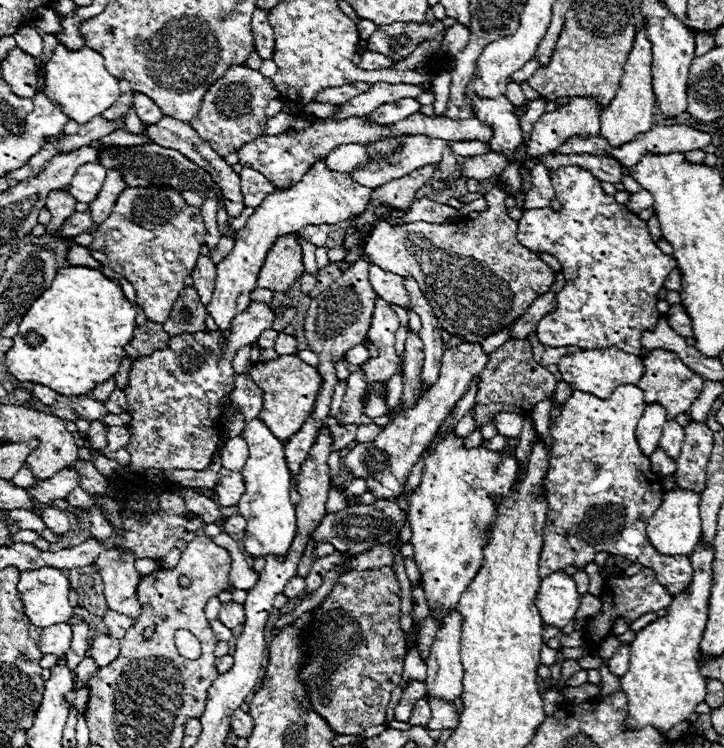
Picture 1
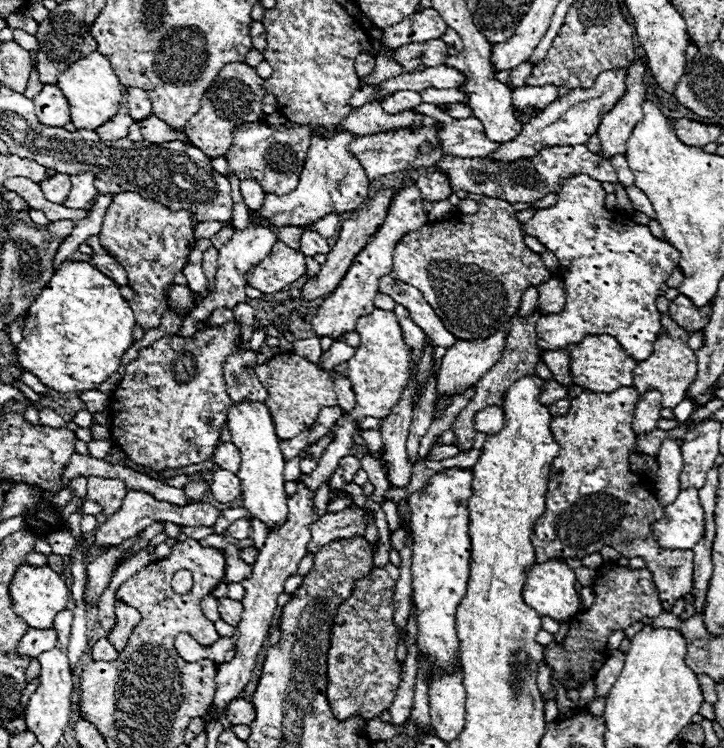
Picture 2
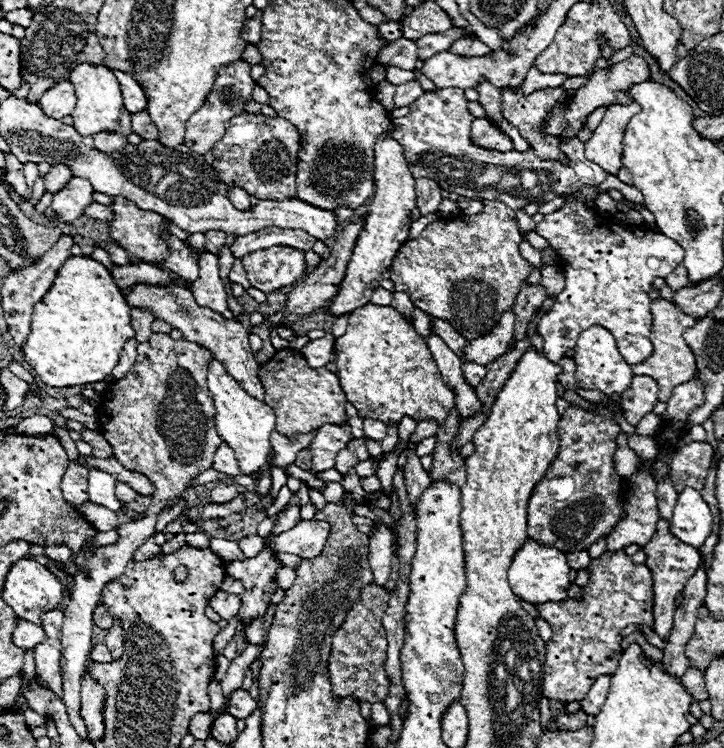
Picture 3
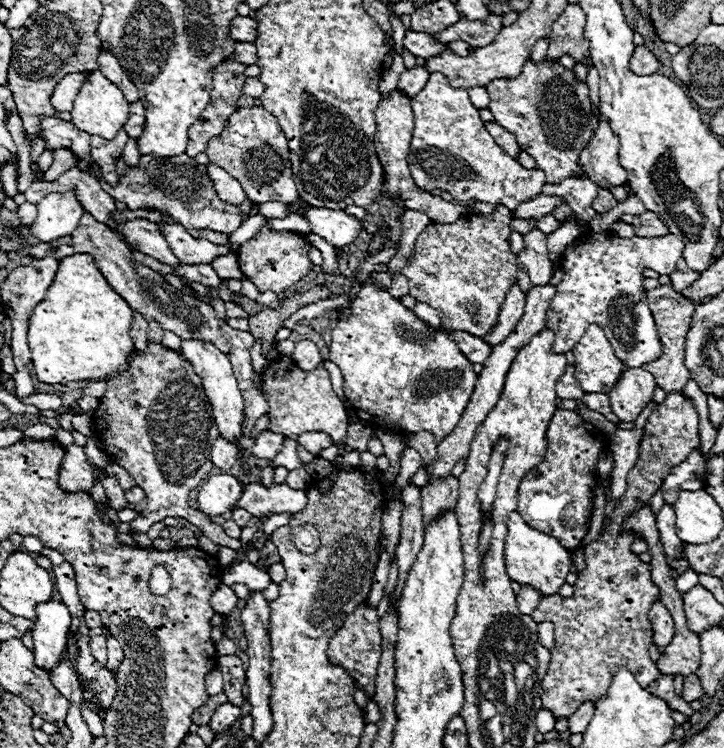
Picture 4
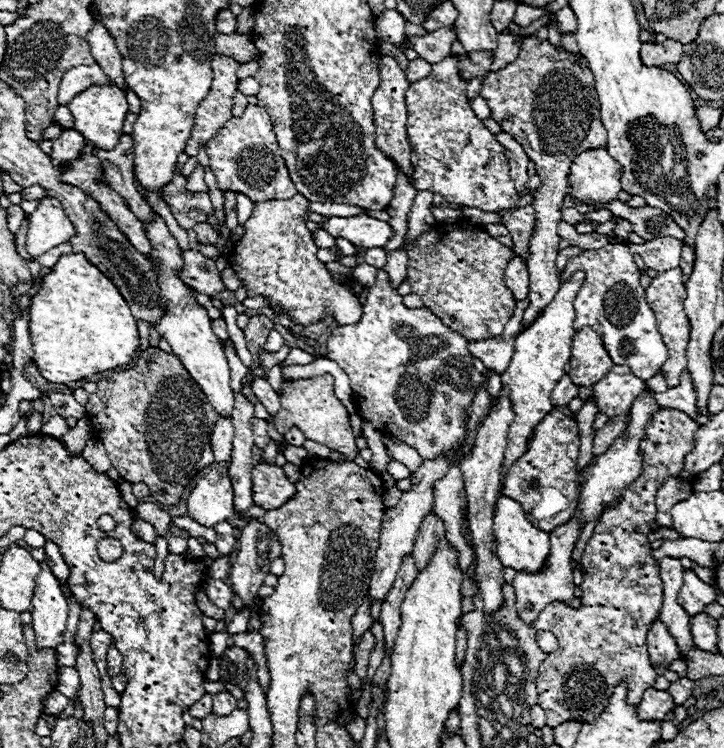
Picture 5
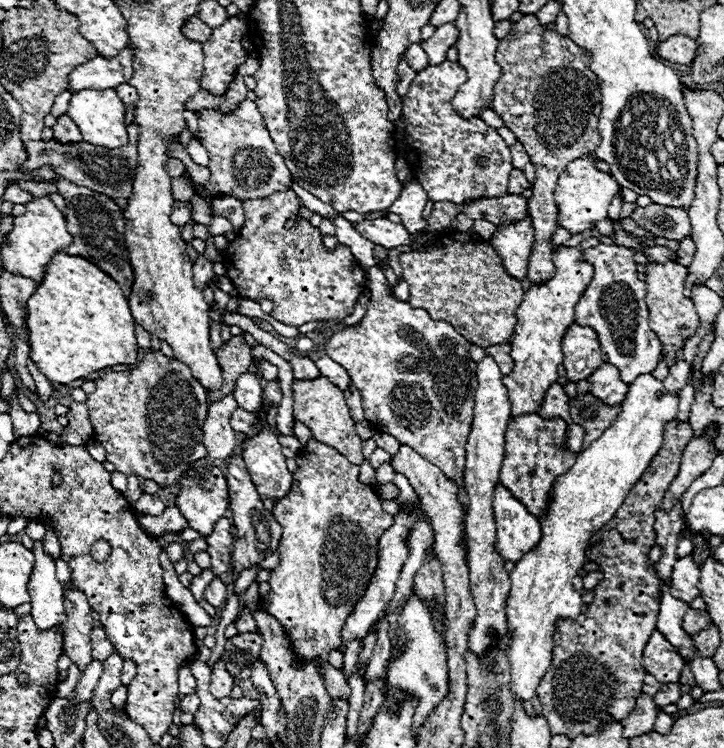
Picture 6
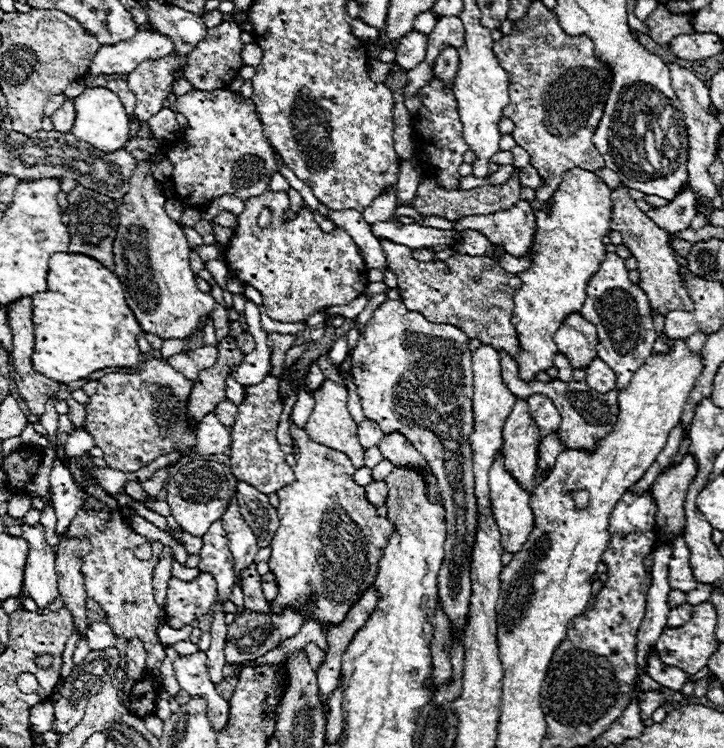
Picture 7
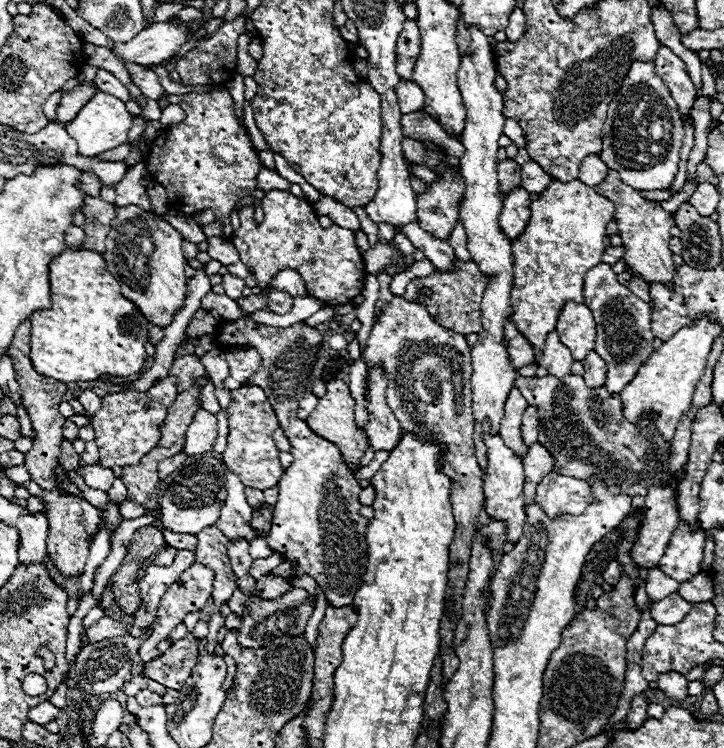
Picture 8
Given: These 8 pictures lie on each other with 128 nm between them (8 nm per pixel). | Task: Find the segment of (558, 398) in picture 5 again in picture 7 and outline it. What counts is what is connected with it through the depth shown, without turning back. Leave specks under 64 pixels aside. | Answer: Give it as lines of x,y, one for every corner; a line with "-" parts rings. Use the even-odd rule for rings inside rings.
534,394
528,398
528,404
530,404
530,416
536,422
542,438
560,426
560,414
556,412
554,404
546,396

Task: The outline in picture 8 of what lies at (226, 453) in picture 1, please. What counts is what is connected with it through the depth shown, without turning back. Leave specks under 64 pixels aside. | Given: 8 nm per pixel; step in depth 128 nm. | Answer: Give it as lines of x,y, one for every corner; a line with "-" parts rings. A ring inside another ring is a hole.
198,410
192,418
192,424
186,430
186,444
183,450
186,450
188,456
210,452
216,436
218,436
216,416
206,410
-
98,464
86,466
82,476
90,488
98,488
98,490
108,490
112,486
112,480
114,480
114,472
110,468
102,468

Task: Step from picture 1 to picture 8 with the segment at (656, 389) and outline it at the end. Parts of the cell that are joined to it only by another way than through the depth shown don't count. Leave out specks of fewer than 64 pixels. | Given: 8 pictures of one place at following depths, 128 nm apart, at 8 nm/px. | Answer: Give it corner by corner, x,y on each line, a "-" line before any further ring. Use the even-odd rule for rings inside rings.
610,168
606,178
600,184
596,184
596,190
600,190
600,194
604,194
616,206
614,218
618,220
618,230
624,240
624,260
628,262
628,266
632,266
632,270
636,270
646,282
664,282
672,286
674,264
672,252
668,250
668,242
672,238
670,228
674,226
672,214
658,206
656,200
642,198
638,190
632,190
628,184
624,184
620,180
620,174
616,174
616,170

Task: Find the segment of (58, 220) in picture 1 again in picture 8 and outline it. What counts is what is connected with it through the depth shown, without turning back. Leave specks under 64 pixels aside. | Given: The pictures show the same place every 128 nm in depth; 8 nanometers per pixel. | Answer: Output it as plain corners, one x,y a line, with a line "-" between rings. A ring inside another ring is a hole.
78,84
76,88
72,88
70,92
64,94
64,98
60,100
58,106
58,120
60,122
70,122
72,118
76,118
76,114
84,108
84,104
88,102
88,98
92,98
92,94
96,94
98,88
94,84

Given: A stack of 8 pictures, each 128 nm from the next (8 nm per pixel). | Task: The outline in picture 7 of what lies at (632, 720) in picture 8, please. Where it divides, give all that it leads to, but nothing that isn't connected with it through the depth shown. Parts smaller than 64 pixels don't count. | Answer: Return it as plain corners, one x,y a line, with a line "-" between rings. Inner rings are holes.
656,690
652,692
640,692
638,694
638,702
640,702
640,714
642,714
642,720
648,720
652,716
652,712
664,704
664,696

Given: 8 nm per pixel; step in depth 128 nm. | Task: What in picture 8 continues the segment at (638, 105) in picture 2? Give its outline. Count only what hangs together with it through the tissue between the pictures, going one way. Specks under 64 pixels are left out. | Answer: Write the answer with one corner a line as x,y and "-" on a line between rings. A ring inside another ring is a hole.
552,180
538,200
530,202
530,212
526,232
512,242
516,262
510,304
514,310
512,322
534,346
538,358
544,340
548,332
554,330
566,300
580,304
584,302
584,274
596,266
604,254
606,224
612,220
614,204
580,180

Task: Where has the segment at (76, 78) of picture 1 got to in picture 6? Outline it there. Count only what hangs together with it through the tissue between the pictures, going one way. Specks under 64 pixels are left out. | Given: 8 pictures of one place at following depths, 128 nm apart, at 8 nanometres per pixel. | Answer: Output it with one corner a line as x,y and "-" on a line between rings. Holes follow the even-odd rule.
80,90
72,96
68,116
76,122
82,140
88,144
104,146
104,148
120,148
128,142
126,120
124,120
124,102
118,98
116,90

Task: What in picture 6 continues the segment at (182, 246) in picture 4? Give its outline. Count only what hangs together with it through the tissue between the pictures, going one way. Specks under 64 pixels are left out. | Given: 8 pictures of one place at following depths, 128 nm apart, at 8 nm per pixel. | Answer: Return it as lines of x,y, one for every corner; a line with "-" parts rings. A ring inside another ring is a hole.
128,124
128,144
120,150
108,150
108,162
104,162
104,148
102,146
88,146
88,142
70,142
62,144
52,140
36,140
36,142
24,142
26,160
22,164
22,170
40,168
44,164
50,164
56,174
62,178
68,178
68,182
76,182
78,186
88,186
92,190
100,190
102,194
108,194
112,200
116,198
130,198
132,194
132,178
136,170
136,144
138,144
140,128
138,124

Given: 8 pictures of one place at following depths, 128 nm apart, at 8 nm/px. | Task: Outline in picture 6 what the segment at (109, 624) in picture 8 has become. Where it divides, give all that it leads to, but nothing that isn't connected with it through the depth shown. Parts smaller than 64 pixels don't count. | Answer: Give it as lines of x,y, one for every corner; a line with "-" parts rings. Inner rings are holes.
102,626
94,628
92,634
90,634
90,638
92,638
92,658
104,660
104,658
108,658
110,654
116,652
114,646
110,644
110,640
108,640
108,636
106,636
106,632
104,632

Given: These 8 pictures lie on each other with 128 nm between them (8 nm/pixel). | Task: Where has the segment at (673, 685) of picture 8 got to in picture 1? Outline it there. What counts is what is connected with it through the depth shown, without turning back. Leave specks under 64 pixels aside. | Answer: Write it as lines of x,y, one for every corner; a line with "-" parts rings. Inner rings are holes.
618,386
608,400
574,392
562,404
560,416
552,420
554,444
544,480
548,520
540,552
542,578
566,566
584,568
596,552
610,552
654,570
658,582
672,596
690,586
690,558
664,556
648,542
646,520
660,508
664,490
636,440
636,424
644,408
646,402
638,386

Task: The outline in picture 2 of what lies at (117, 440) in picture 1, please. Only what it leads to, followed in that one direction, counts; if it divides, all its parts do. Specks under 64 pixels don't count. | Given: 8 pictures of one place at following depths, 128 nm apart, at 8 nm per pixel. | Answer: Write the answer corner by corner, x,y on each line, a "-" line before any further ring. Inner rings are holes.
92,440
92,442
88,442
88,454
94,458
106,458
106,454
112,446
114,444
110,440

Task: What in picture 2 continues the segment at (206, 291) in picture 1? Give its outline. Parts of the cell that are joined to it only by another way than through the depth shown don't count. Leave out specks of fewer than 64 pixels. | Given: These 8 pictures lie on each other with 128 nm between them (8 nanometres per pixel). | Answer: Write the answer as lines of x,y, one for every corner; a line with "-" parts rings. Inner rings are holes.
192,248
190,250
190,256
188,256
188,266
184,266
184,272
186,276
186,286
192,290
192,292
202,292
206,288
206,276
204,276
204,270
202,270
202,252
198,248

